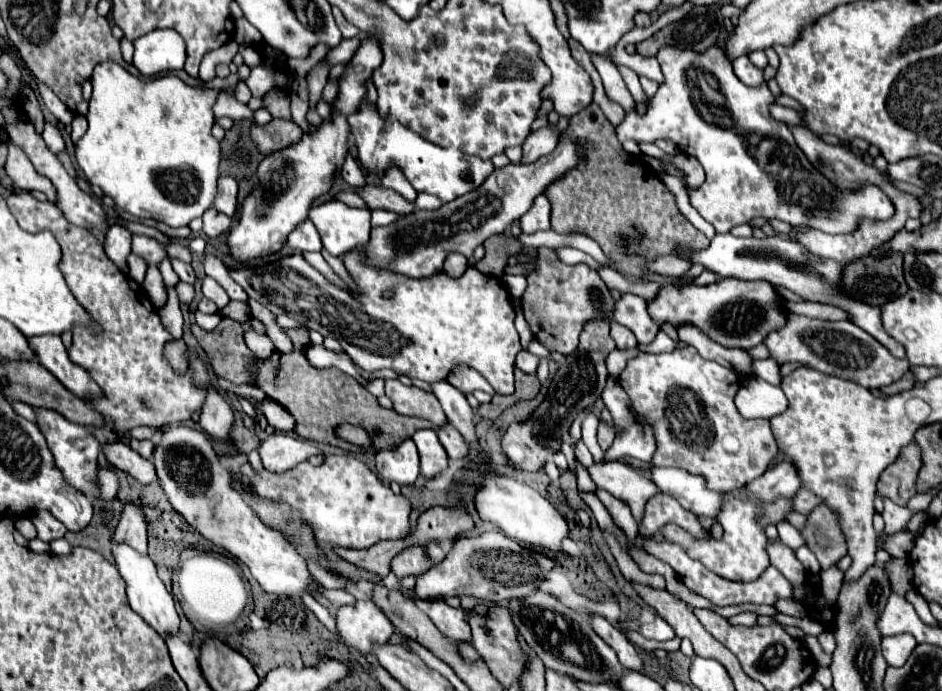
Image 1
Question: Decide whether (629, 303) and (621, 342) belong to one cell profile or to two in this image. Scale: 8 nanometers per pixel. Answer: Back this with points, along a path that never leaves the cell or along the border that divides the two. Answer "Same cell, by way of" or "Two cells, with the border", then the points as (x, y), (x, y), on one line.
Two cells, with the border (612, 320), (630, 329), (631, 333), (634, 333), (635, 341), (639, 343)

